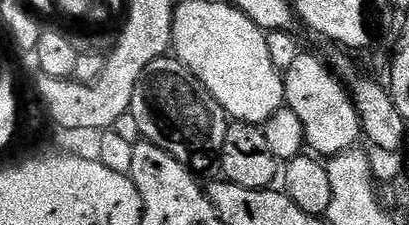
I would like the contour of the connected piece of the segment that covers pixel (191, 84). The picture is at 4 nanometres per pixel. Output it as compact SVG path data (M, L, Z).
M163 56L157 58L152 64L148 64L148 68L142 73L136 84L129 117L134 118L139 132L142 133L139 135L145 141L164 148L173 158L191 168L208 165L210 157L213 154L215 157L221 151L224 136L228 136L228 128L231 124L225 108L206 91L204 84L200 84L200 80L196 80L192 71L174 56Z

